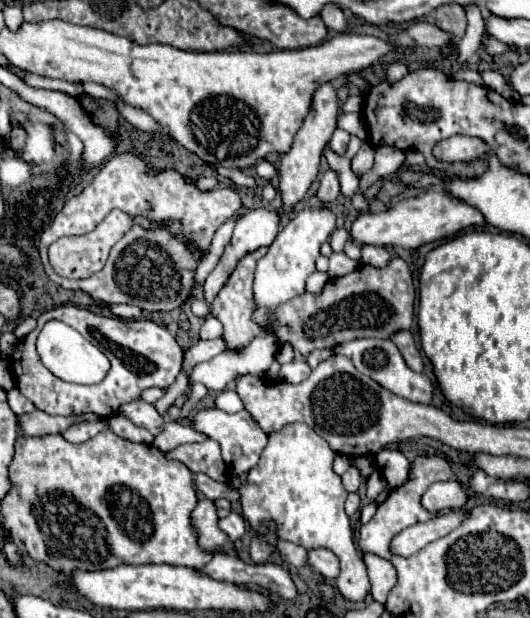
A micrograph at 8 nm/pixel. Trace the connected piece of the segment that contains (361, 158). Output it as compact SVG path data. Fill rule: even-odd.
M365 142L365 144L359 148L359 152L355 154L355 158L353 158L353 172L355 172L357 176L367 174L367 172L373 168L373 156L375 156L373 144Z

